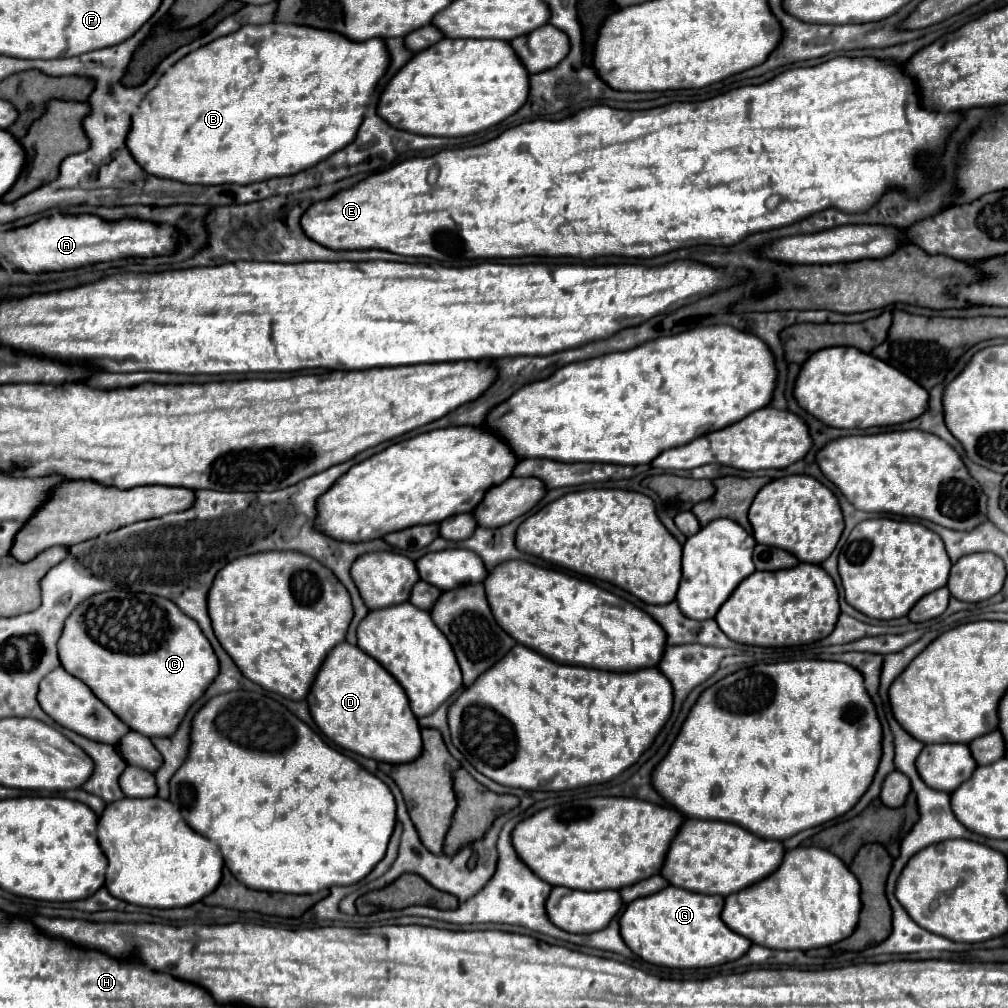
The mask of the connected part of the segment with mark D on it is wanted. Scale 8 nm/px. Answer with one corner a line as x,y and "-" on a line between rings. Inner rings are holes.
347,642
337,644
331,650
331,654
327,654
327,658
323,660
315,676
315,682
307,694
307,704
315,724
329,740
367,758
389,764
405,764
407,760
415,760
415,756
419,756
419,748
423,748
417,718
413,716
407,704
407,696
401,684
397,684
397,680
381,664
377,664
377,660
373,660
361,648
351,646

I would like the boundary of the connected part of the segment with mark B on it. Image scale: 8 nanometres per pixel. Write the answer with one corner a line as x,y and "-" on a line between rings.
263,24
263,26
243,26
239,32
233,32
229,36
223,36
191,54
187,54
183,60
173,64
157,82
155,86
143,96
139,108
131,116
131,130
127,136
127,148
135,162
149,174
157,178
167,180
179,180
183,184
203,184
203,186
215,186
215,184
253,184
261,180
269,180
275,176
291,176
305,168
315,166
317,162
325,160
339,148
345,148
355,138
355,132
359,130
359,124
363,122
363,112
371,100
371,94
379,82
379,78
385,74
389,66
389,52
383,44
383,40
367,40
363,44
355,44
347,38
335,36
335,32
319,32
313,28
293,26
293,24

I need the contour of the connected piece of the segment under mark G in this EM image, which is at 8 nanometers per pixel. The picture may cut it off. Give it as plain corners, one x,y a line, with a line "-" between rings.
667,886
651,896
633,900
619,918
625,944
645,962
667,968
707,968
741,958
751,940
731,932
721,920
723,896
697,894

